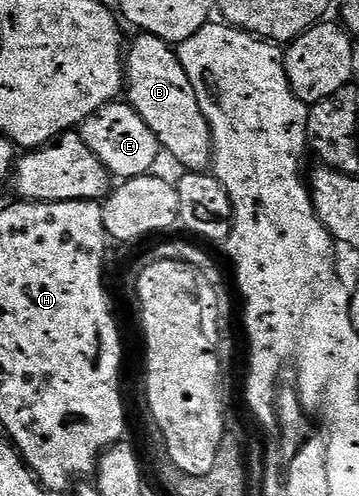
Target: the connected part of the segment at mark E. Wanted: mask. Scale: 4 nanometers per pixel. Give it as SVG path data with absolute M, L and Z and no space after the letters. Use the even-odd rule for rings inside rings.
M115 101L104 105L96 113L92 113L82 123L80 128L82 139L100 157L100 161L110 170L115 180L125 181L135 179L141 175L151 174L158 163L160 148L156 133L144 125L144 117L135 107L126 101Z

